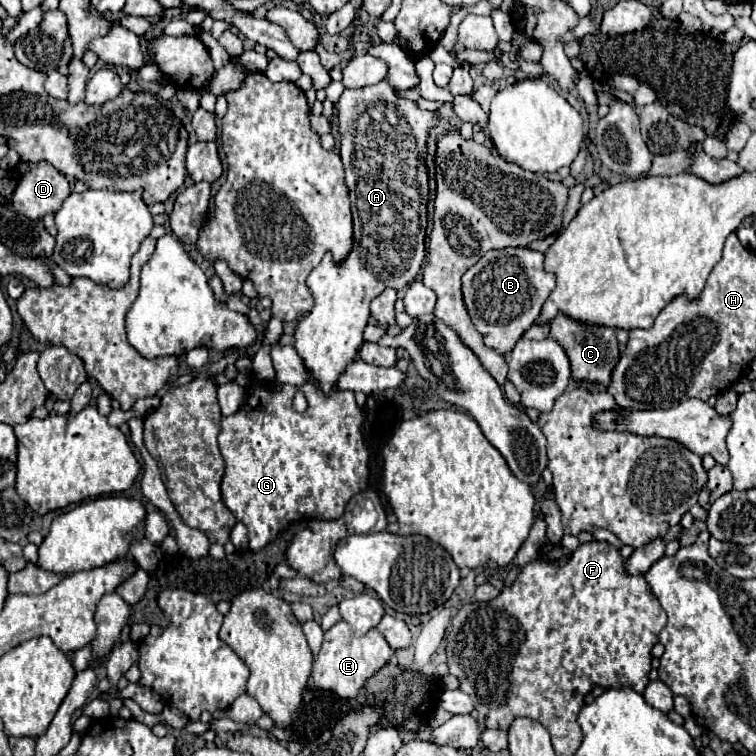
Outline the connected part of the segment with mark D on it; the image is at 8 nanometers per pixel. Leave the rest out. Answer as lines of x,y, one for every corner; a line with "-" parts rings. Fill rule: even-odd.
46,161
30,163
30,171
20,175
12,207
18,215
28,219
42,219
46,213
60,209
62,201
70,195
66,177

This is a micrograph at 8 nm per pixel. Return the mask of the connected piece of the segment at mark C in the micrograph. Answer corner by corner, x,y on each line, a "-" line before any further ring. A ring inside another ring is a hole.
558,315
550,325
550,337
564,347
564,351
570,359
574,381
590,381
590,383
600,383
600,385
606,385
606,387
610,385
612,369
616,367
616,361
618,361
618,355
620,355
616,329
586,325
586,323
572,321
564,315

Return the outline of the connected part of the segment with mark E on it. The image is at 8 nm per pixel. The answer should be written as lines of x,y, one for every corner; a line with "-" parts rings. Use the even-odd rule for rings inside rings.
338,621
324,633
322,649
314,659
312,681
318,689
334,691
344,699
356,699
364,683
390,661
392,653
394,649
386,643
386,639
376,629
368,631
364,637
354,637
350,625
346,621

